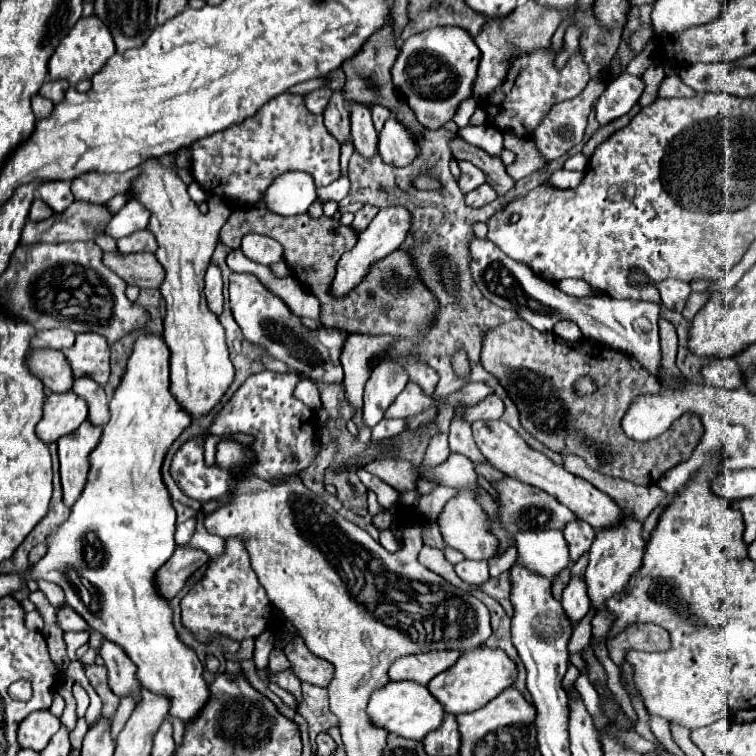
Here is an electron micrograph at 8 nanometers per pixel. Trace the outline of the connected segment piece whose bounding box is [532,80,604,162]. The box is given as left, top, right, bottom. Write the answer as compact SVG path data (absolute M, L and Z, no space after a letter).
M590 80L590 84L584 88L584 92L580 92L580 96L554 104L552 110L548 112L548 116L544 116L544 120L536 126L536 132L532 134L532 140L536 144L536 150L540 152L540 156L550 162L560 158L562 154L566 154L572 146L576 146L582 136L584 136L584 128L586 128L586 118L590 114L590 108L594 106L594 102L598 100L598 96L604 92L604 82L596 82Z

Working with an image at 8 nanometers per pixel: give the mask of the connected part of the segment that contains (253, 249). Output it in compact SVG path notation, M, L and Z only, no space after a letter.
M246 234L242 238L242 252L252 262L264 266L272 266L282 260L282 246L276 240L260 234Z

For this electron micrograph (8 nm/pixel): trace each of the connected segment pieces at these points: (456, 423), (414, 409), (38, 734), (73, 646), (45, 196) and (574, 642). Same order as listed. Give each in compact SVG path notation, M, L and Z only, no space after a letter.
M456 406L454 410L454 420L450 424L450 450L452 452L462 452L466 454L472 462L486 462L486 458L480 454L478 446L474 444L474 438L472 438L472 430L470 430L470 422L466 422L464 418L464 412L466 412L468 406Z
M410 382L404 388L404 392L398 394L398 398L392 402L392 406L386 412L386 418L406 418L406 416L412 416L412 414L422 412L424 408L428 408L432 404L436 406L436 400L424 396L422 390L416 384Z
M38 710L26 716L18 728L18 742L22 748L40 752L54 732L58 732L60 720L50 710Z
M65 632L64 641L66 642L67 656L70 661L76 661L76 650L84 645L90 636L90 632Z
M52 180L52 182L40 184L38 192L40 192L40 198L42 198L54 212L62 212L64 208L68 208L68 206L74 202L74 196L72 196L70 186L72 186L70 180Z
M590 602L587 615L575 626L568 643L569 653L582 653L584 648L590 644L592 635L591 620L595 614L595 609Z

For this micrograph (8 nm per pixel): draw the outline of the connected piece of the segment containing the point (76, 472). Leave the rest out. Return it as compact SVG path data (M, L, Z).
M88 420L80 424L80 428L68 436L58 440L58 456L60 456L60 480L62 480L62 500L64 506L72 506L86 480L88 472L88 456L96 448L100 440L102 428L92 426Z

